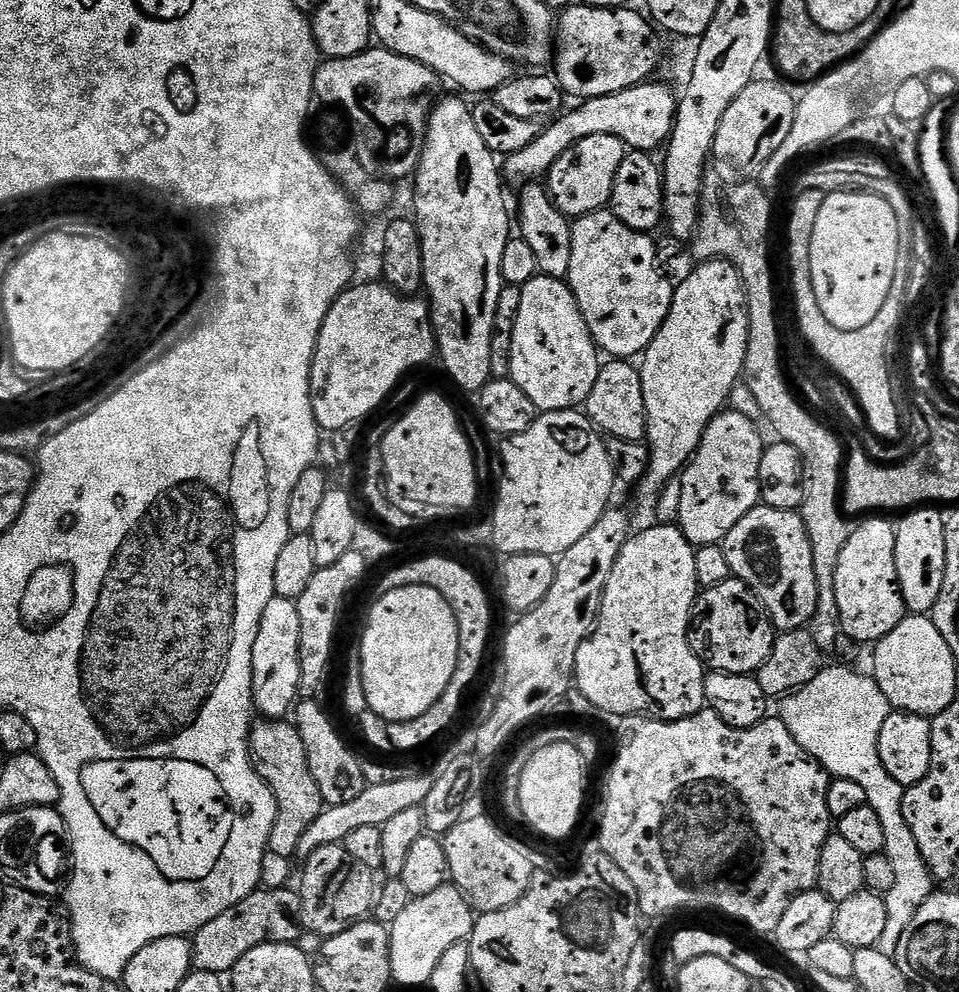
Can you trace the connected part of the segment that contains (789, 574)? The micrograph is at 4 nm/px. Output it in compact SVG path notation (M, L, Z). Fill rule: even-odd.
M757 506L730 530L730 534L726 534L722 547L733 577L760 599L777 633L793 632L811 625L818 606L818 582L810 538L799 511Z

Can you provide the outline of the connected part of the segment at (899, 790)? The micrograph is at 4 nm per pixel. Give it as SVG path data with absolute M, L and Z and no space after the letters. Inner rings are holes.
M828 666L818 673L814 682L802 686L796 692L789 692L779 704L778 719L784 723L786 730L790 730L790 734L794 734L794 742L802 746L807 756L814 757L829 777L858 782L858 786L866 790L867 804L882 821L882 830L886 833L886 846L882 855L890 858L890 867L894 869L894 890L890 890L884 897L886 926L875 947L882 950L882 954L895 957L898 938L902 938L902 933L906 926L910 926L914 914L918 914L922 902L932 896L934 877L902 814L905 785L894 782L894 778L886 774L886 766L882 766L882 758L878 754L882 722L886 722L890 711L888 699L871 675L863 676L852 668Z

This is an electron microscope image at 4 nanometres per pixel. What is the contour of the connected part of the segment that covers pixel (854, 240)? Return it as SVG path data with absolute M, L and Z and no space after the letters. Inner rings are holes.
M829 192L823 197L821 210L818 213L817 222L814 225L813 238L810 239L810 278L813 279L814 294L817 296L818 306L830 326L834 326L843 332L850 330L862 330L862 326L874 322L878 310L882 310L882 302L886 302L886 294L890 294L890 285L894 283L894 266L898 266L898 218L894 218L894 210L882 198L871 196L866 192Z

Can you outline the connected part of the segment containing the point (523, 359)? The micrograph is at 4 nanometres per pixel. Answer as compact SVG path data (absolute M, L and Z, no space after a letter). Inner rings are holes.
M537 274L527 280L520 293L522 302L518 306L518 318L514 326L510 379L518 386L522 386L522 391L541 413L579 409L587 401L590 390L594 390L602 356L592 341L592 335L586 326L586 318L582 318L582 310L574 298L572 289L564 280Z

